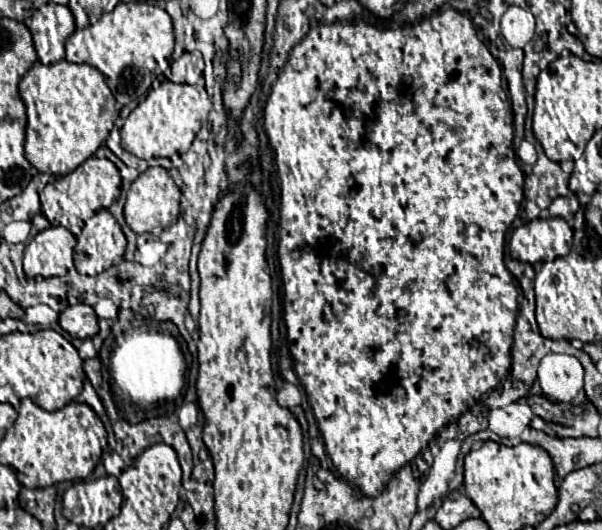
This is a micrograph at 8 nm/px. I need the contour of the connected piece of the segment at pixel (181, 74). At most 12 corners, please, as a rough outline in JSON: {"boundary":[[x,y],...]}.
{"boundary":[[191,53],[170,66],[171,81],[193,85],[201,78]]}

